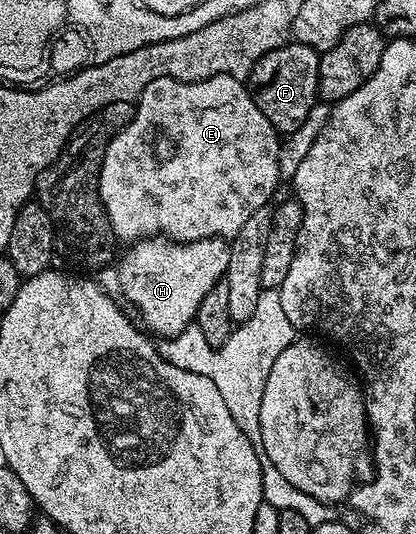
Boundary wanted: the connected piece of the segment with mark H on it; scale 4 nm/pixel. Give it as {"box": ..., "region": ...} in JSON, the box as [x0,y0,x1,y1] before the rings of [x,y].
{"box":[115,237,230,337],"region":[[[164,237],[139,239],[136,243],[124,248],[125,256],[122,257],[121,264],[119,264],[120,259],[116,264],[115,270],[120,294],[125,294],[126,301],[141,314],[140,322],[154,336],[156,336],[155,334],[157,337],[178,335],[196,320],[197,310],[203,297],[207,297],[207,293],[211,293],[215,284],[224,280],[229,249],[230,244],[223,239],[200,239],[190,243],[178,243],[176,239]]]}

